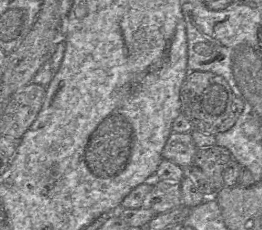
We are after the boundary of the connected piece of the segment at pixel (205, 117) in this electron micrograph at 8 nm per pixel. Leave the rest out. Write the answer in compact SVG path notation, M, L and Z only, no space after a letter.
M189 71L180 89L180 114L188 119L193 130L217 135L231 129L237 121L239 115L233 111L234 97L222 76L212 72Z

